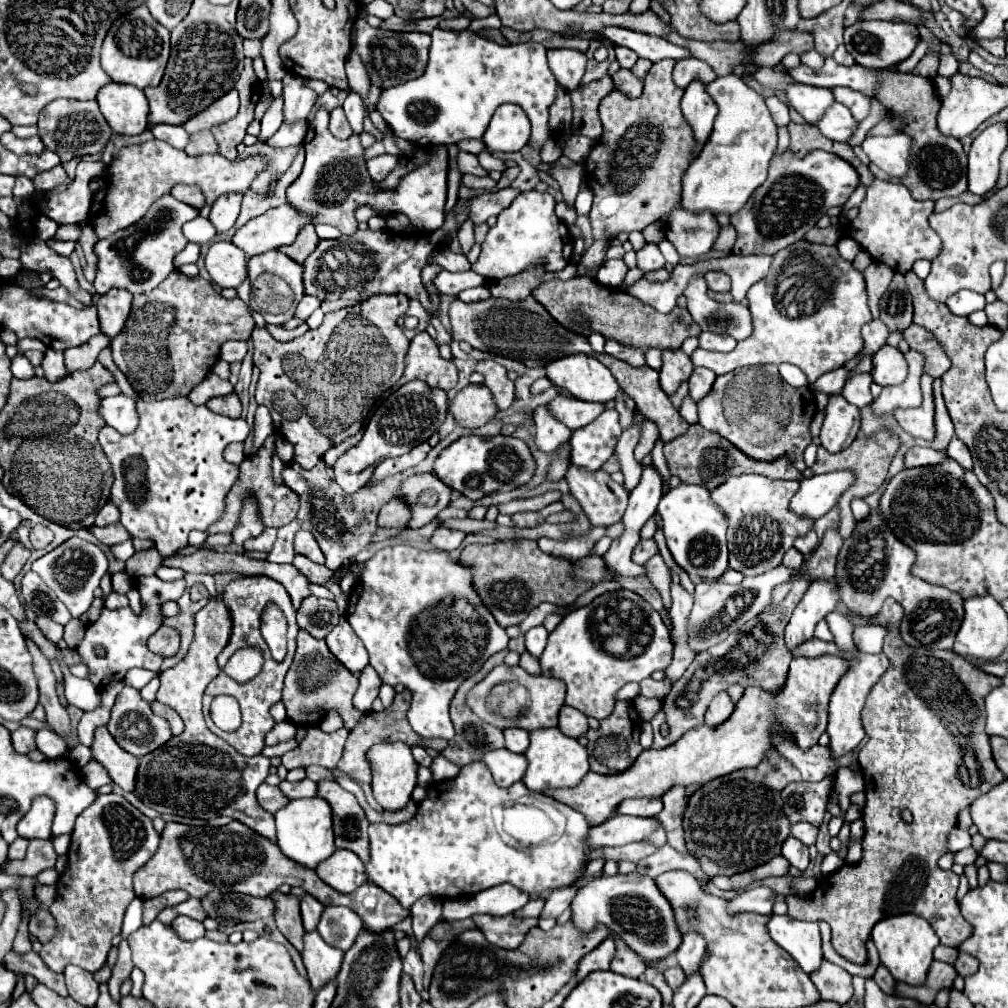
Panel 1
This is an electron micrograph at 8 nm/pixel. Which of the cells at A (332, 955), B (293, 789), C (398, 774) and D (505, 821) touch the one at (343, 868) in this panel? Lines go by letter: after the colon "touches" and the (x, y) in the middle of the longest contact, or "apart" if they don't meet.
A: apart
B: apart
C: apart
D: touches (365, 871)

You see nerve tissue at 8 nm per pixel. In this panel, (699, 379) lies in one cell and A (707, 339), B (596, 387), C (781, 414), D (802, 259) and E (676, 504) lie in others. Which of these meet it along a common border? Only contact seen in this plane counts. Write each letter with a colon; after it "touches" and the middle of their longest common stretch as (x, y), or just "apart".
A: apart
B: apart
C: touches (710, 390)
D: touches (706, 368)
E: apart

